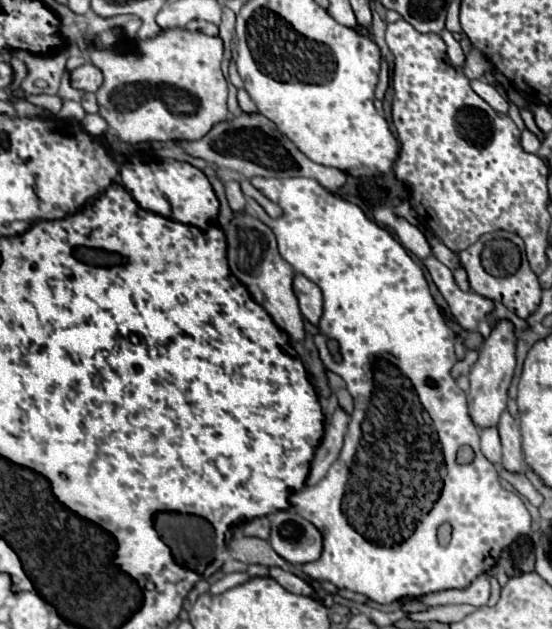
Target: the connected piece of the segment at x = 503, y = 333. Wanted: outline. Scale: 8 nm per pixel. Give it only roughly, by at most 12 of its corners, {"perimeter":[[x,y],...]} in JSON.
{"perimeter":[[499,321],[469,371],[469,417],[495,427],[515,369],[515,333]]}

